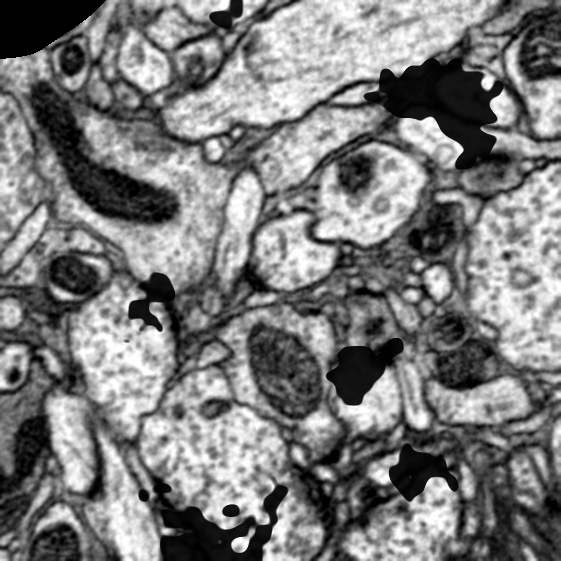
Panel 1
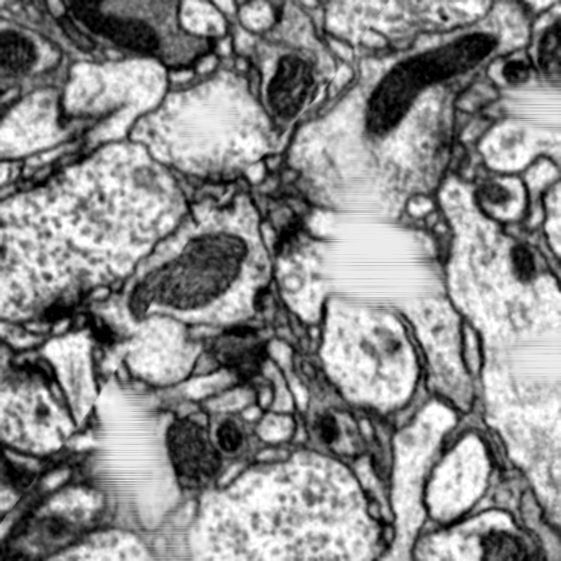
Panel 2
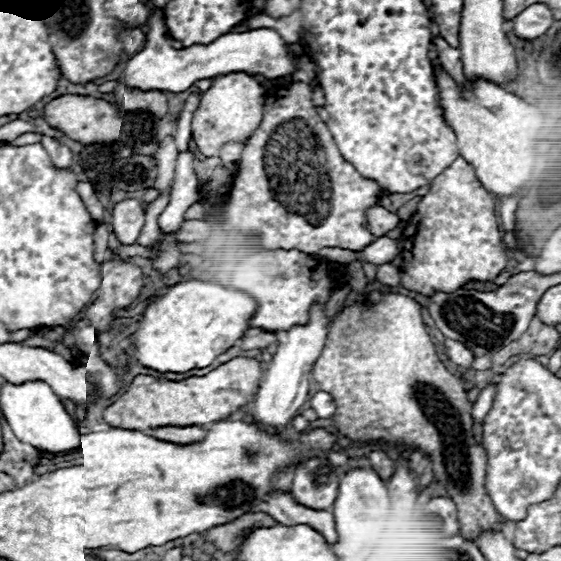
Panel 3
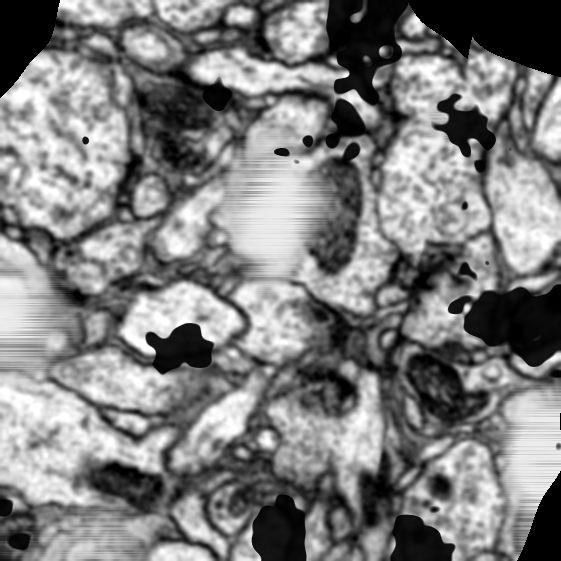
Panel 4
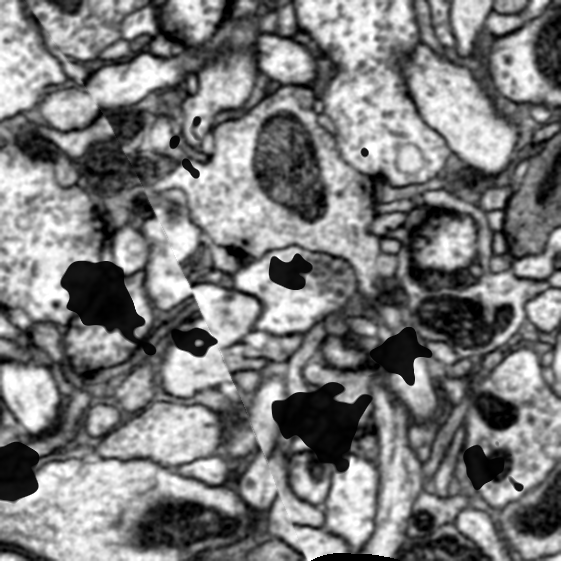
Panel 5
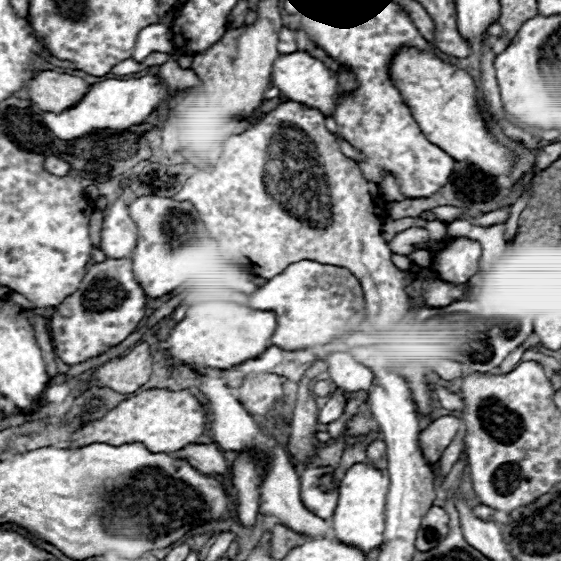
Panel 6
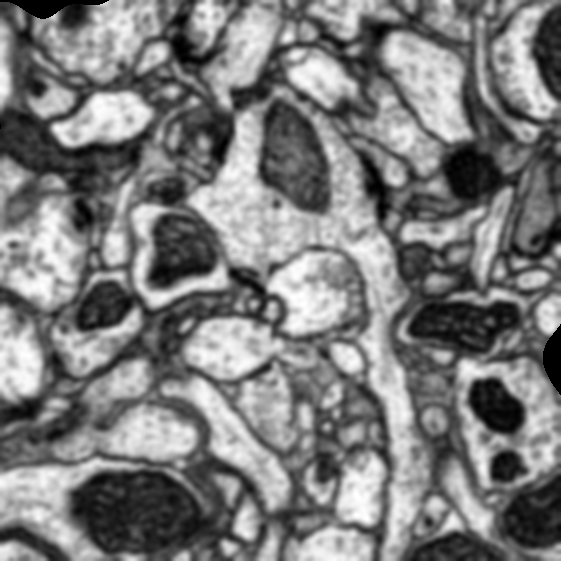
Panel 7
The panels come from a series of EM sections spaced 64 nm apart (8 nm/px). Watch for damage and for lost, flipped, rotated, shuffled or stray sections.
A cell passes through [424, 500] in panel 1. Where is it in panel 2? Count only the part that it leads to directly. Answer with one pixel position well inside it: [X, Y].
[17, 403]

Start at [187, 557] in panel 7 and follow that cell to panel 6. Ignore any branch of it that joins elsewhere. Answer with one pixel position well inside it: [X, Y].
[178, 556]

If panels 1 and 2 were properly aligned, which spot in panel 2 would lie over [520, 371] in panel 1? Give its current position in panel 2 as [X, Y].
[186, 505]

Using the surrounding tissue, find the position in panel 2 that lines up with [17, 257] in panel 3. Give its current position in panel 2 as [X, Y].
[301, 535]

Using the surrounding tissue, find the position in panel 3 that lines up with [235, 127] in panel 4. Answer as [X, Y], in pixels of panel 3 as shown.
[179, 125]

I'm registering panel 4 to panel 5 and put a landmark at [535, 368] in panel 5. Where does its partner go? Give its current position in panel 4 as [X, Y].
[489, 459]

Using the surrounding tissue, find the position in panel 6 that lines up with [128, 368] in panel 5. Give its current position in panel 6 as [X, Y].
[120, 353]

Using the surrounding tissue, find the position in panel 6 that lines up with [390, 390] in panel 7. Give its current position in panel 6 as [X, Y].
[392, 402]

